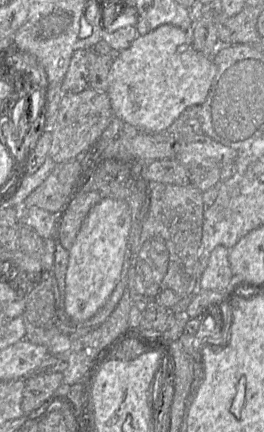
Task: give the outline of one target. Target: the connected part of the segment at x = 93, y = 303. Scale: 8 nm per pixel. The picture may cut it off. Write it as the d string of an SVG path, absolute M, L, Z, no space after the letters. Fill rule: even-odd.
M104 198L87 214L69 251L64 309L71 321L86 322L110 298L120 281L131 223L130 207L124 200Z

